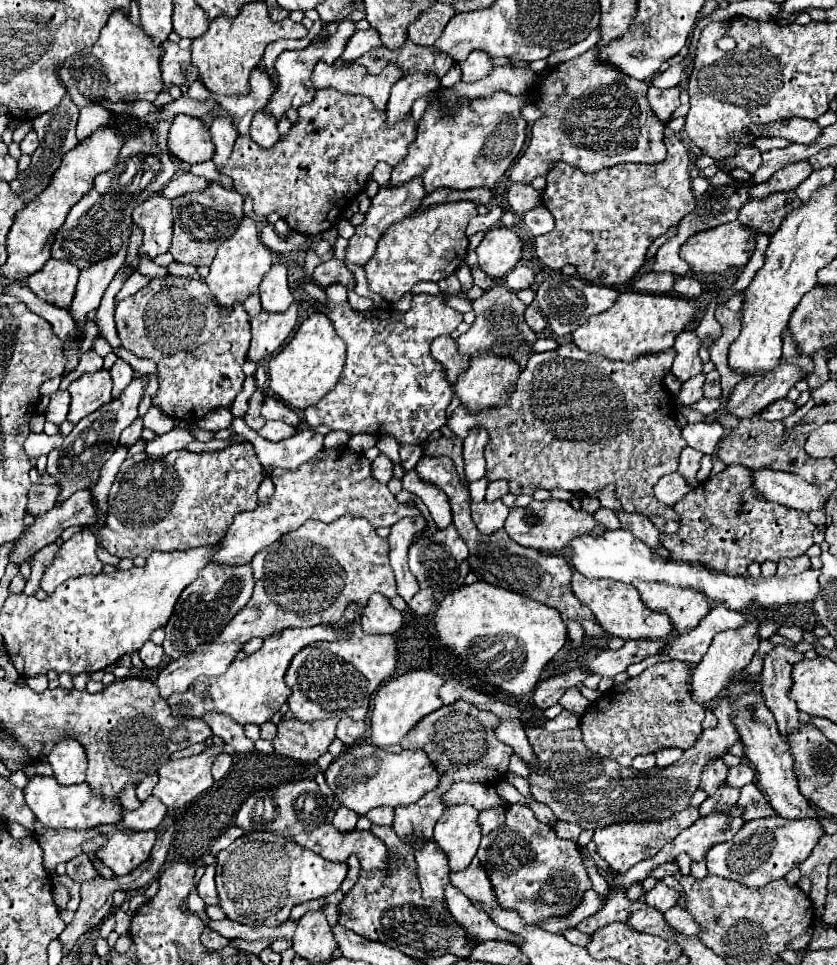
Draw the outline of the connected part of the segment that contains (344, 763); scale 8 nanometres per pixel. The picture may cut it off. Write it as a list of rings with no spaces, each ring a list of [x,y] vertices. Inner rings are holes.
[[[357,744],[337,756],[325,772],[327,784],[333,790],[333,796],[347,808],[355,810],[359,816],[365,816],[371,808],[377,806],[407,806],[413,800],[419,800],[425,792],[433,790],[439,784],[437,766],[425,756],[423,750],[401,750],[397,754],[373,748],[371,744]]]

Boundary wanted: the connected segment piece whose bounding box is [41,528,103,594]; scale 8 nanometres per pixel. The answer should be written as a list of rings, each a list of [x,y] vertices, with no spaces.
[[[89,528],[73,534],[67,542],[61,544],[57,556],[45,568],[41,588],[47,594],[51,594],[67,578],[77,578],[83,574],[99,574],[103,564],[97,558],[95,550],[97,550],[97,536]]]

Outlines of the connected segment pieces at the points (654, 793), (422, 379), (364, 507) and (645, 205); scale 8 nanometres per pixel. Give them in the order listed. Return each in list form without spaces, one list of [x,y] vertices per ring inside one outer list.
[[[723,698],[715,708],[719,718],[717,728],[703,730],[701,738],[695,740],[693,748],[687,748],[683,756],[667,768],[651,768],[637,772],[635,768],[621,768],[613,760],[593,756],[581,740],[581,730],[547,732],[541,726],[525,726],[529,744],[537,756],[537,766],[529,766],[529,788],[531,796],[547,804],[557,820],[579,824],[581,828],[599,828],[625,820],[647,820],[667,818],[673,812],[681,812],[693,798],[701,772],[713,756],[723,756],[727,748],[739,742],[737,730],[731,722],[729,698]]]
[[[341,284],[327,286],[325,294],[327,294],[325,316],[333,322],[337,334],[347,344],[347,362],[343,366],[343,372],[335,388],[329,394],[325,394],[317,404],[305,410],[307,424],[311,428],[325,424],[331,426],[333,430],[347,430],[351,434],[393,434],[399,444],[411,444],[411,446],[427,442],[431,432],[445,426],[447,406],[453,394],[445,370],[441,370],[441,364],[433,360],[429,346],[437,336],[445,332],[453,332],[463,322],[463,314],[447,306],[443,294],[413,296],[409,312],[399,312],[395,308],[387,308],[387,310],[375,308],[367,312],[353,310],[347,302],[347,288]]]
[[[323,448],[311,462],[305,462],[295,470],[277,468],[271,474],[271,480],[275,484],[275,494],[255,510],[235,516],[233,526],[221,540],[221,548],[213,556],[215,562],[249,564],[261,548],[271,546],[283,534],[297,530],[307,520],[333,522],[343,514],[351,514],[367,518],[373,528],[379,528],[391,526],[405,516],[419,516],[417,506],[409,506],[407,502],[397,504],[389,488],[373,480],[371,460],[367,460],[363,452],[353,452],[349,448]]]
[[[675,134],[665,138],[665,144],[667,147],[667,158],[659,164],[619,164],[619,166],[613,166],[613,168],[607,168],[607,170],[601,170],[597,174],[585,174],[581,172],[579,168],[575,166],[569,166],[569,164],[557,164],[549,174],[547,174],[547,188],[543,190],[541,194],[541,200],[543,200],[543,206],[549,208],[549,212],[553,214],[555,218],[555,230],[551,230],[549,234],[545,236],[539,236],[535,238],[535,250],[537,250],[537,256],[539,260],[553,268],[553,270],[561,270],[565,264],[573,264],[579,272],[579,276],[587,282],[593,282],[593,284],[601,284],[601,286],[621,286],[629,280],[635,278],[637,270],[643,266],[645,262],[645,252],[647,248],[653,244],[653,240],[657,240],[659,236],[663,236],[671,226],[677,226],[681,222],[681,218],[691,212],[695,208],[695,198],[693,198],[693,190],[691,190],[691,176],[689,176],[689,152],[685,148],[685,144],[682,140]]]

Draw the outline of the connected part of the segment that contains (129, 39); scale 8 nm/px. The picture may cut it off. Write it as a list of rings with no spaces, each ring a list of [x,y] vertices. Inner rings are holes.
[[[115,10],[109,16],[107,24],[103,26],[97,44],[65,60],[61,78],[73,102],[79,108],[87,106],[89,102],[99,104],[101,100],[109,100],[109,102],[149,100],[153,102],[163,90],[159,56],[161,56],[161,48],[153,46],[153,40],[149,40],[147,32],[141,26],[135,26],[129,20],[129,16],[125,16],[121,10]]]

